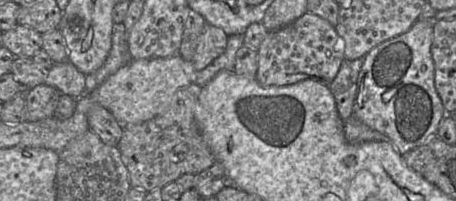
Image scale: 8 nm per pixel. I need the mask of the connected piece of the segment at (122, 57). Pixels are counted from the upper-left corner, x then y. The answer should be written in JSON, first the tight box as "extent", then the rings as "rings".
{"extent":[86,22,132,92],"rings":[[[123,22],[113,25],[112,47],[104,64],[95,72],[86,75],[86,92],[91,92],[103,83],[110,75],[127,64],[132,58],[129,54],[127,31]]]}

